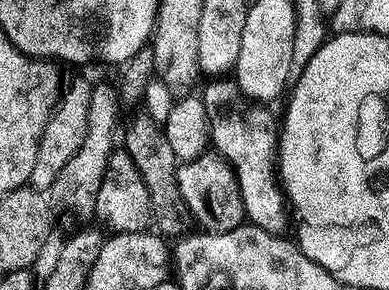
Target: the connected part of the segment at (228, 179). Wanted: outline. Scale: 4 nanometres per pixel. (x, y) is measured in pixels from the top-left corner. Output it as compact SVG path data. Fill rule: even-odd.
M206 150L198 159L181 163L176 174L179 190L190 215L197 225L199 223L203 227L203 231L228 233L243 224L246 217L236 172L222 159L219 152Z

